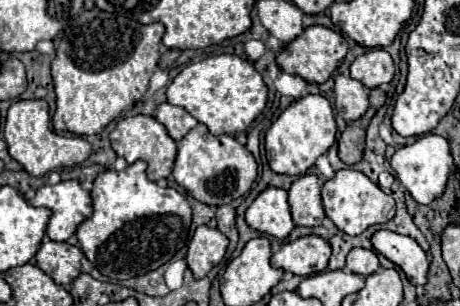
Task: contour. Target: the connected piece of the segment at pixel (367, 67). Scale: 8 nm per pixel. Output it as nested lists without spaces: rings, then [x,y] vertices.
[[[370,49],[350,65],[350,77],[360,81],[366,89],[376,89],[394,79],[394,61],[384,49]]]

